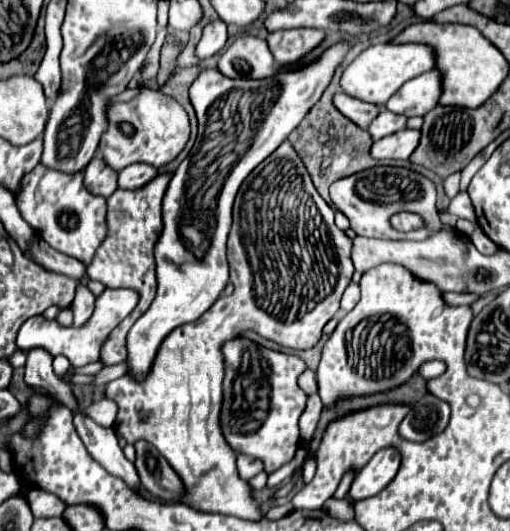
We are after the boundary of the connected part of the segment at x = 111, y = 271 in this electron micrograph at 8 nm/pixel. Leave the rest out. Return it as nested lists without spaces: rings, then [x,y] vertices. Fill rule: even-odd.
[[[158,174],[146,186],[138,190],[116,190],[108,202],[108,238],[98,248],[94,260],[88,264],[86,274],[90,280],[102,282],[106,288],[132,288],[138,292],[140,300],[134,310],[118,325],[116,330],[106,338],[100,362],[104,366],[120,364],[126,360],[126,334],[132,324],[148,310],[156,294],[156,262],[154,262],[154,246],[162,232],[162,196],[170,182],[172,174]]]

